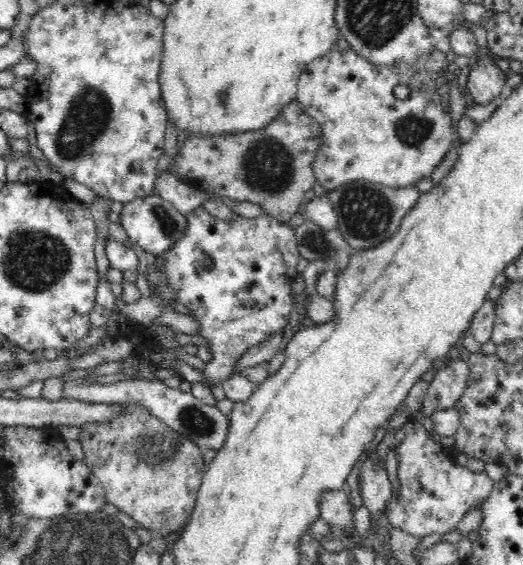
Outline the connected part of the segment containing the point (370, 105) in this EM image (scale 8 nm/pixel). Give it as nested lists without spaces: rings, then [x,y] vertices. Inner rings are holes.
[[[337,46],[309,62],[300,72],[296,100],[321,125],[322,142],[313,162],[317,182],[332,191],[351,181],[371,181],[396,189],[430,179],[451,144],[455,141],[462,144],[457,136],[457,125],[453,125],[451,117],[446,115],[436,91],[435,79],[445,66],[445,53],[438,49],[421,54],[413,64],[401,62],[395,66],[375,66],[350,47],[339,50]],[[399,84],[410,87],[407,99],[395,97],[393,90]]]

